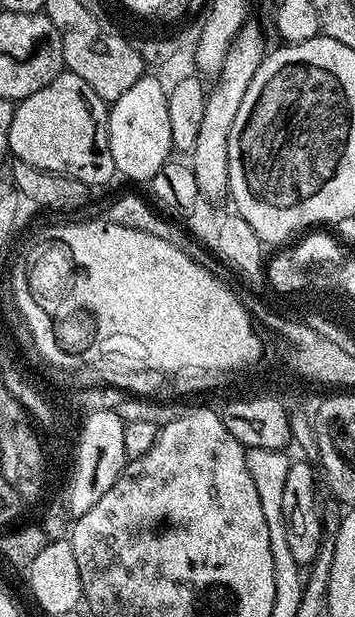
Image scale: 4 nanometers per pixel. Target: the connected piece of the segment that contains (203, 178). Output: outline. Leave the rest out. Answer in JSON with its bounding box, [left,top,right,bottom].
[189,24,265,202]

